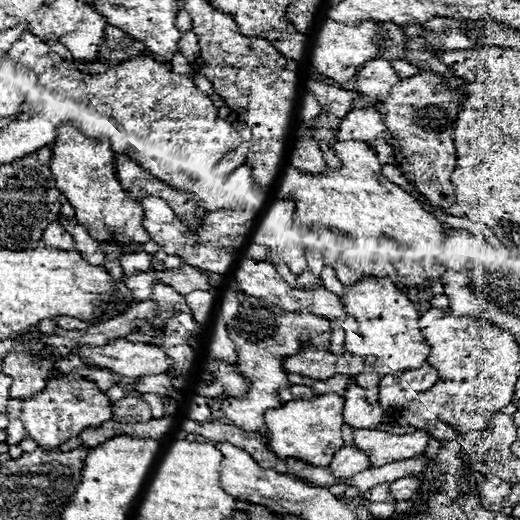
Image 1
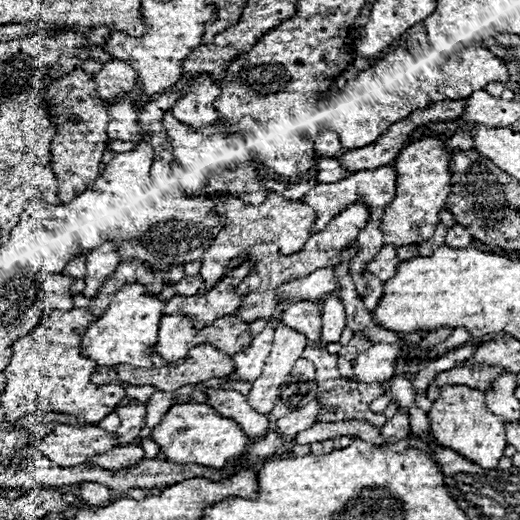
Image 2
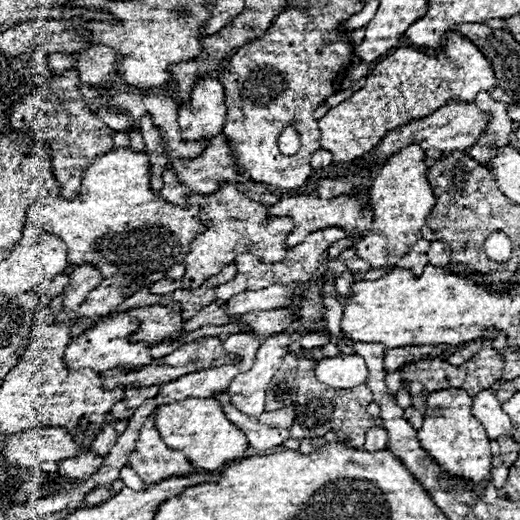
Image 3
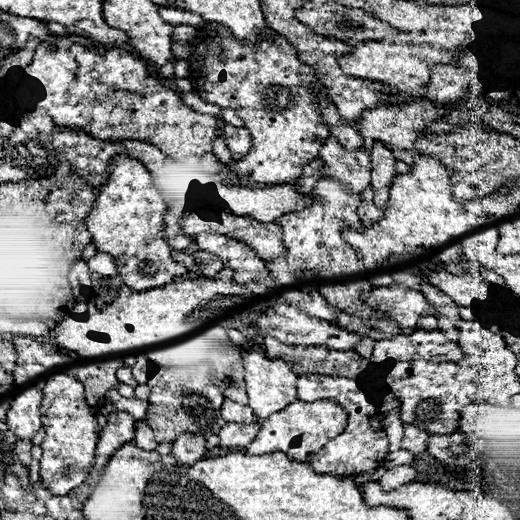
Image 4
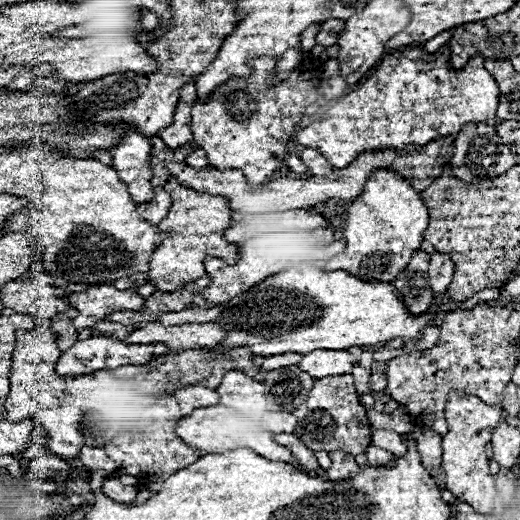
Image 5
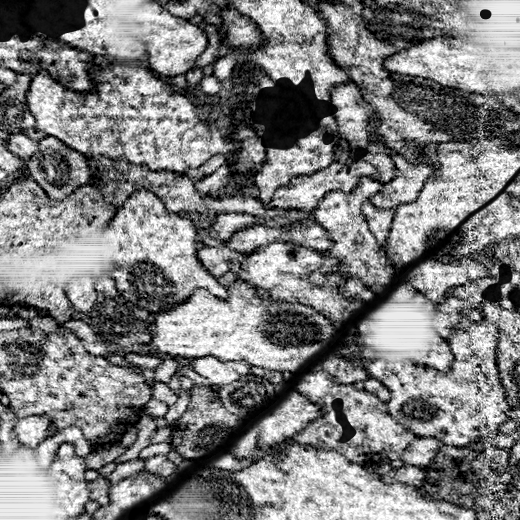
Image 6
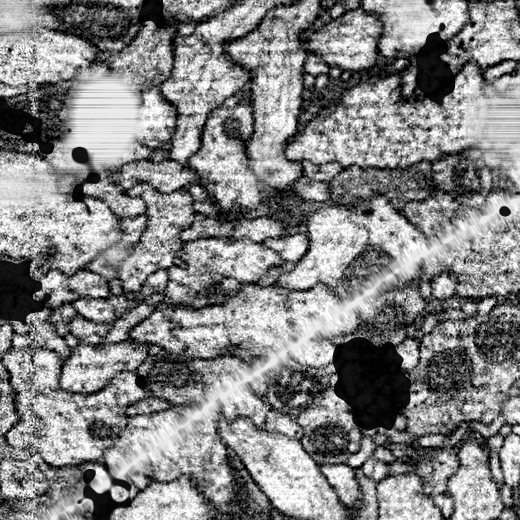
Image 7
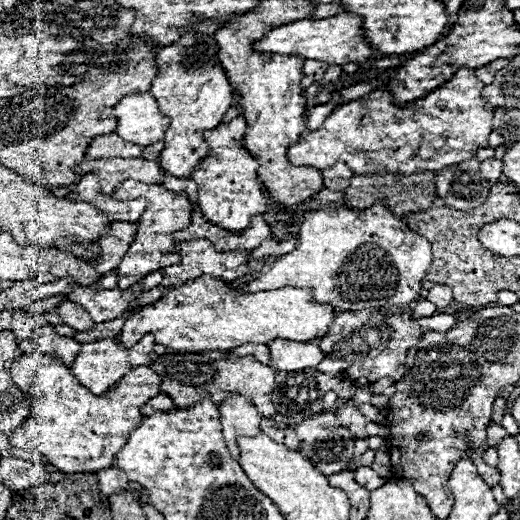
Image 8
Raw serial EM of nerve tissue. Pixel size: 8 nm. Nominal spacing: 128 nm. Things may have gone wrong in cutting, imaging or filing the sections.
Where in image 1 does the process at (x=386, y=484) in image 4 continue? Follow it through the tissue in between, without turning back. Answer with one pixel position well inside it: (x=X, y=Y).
(x=403, y=489)

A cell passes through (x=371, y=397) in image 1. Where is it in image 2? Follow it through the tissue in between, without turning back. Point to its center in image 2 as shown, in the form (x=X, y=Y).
(x=137, y=394)

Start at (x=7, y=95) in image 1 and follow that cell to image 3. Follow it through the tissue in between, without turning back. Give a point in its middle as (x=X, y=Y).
(x=459, y=125)

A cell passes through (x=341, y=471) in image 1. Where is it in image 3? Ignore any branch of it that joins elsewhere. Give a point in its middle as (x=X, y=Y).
(x=79, y=468)

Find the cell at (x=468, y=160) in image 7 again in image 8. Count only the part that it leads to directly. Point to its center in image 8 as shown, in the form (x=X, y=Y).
(x=465, y=189)

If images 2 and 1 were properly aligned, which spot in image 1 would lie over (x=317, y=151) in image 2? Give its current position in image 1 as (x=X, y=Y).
(x=242, y=176)

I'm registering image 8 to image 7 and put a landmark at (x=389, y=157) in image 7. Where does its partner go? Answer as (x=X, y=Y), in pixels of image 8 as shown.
(x=393, y=154)

